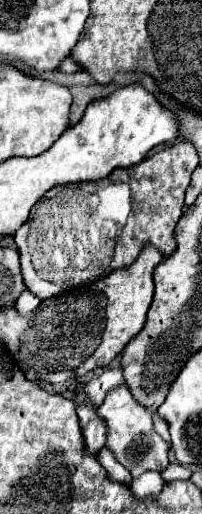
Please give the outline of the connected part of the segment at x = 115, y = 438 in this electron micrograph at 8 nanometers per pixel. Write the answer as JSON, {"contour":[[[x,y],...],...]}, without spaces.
{"contour":[[[128,386],[112,388],[106,394],[102,406],[98,408],[98,414],[106,422],[106,428],[108,428],[106,448],[132,474],[132,478],[138,478],[148,470],[158,470],[160,472],[168,466],[168,444],[154,430],[152,414],[132,398]]]}

